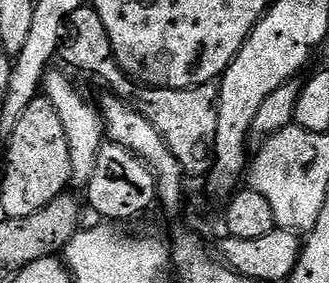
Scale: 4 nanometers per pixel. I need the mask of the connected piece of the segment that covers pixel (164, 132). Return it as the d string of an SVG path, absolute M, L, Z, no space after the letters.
M215 83L203 84L197 88L166 88L163 86L140 86L130 97L136 111L142 113L158 130L170 146L170 154L178 158L189 177L207 177L212 170L212 151L218 134L218 102L220 89Z

